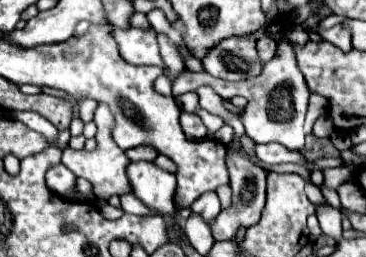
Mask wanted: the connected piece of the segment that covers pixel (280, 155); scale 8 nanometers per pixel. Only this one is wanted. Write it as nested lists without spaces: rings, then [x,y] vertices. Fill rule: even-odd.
[[[268,143],[268,145],[256,145],[254,147],[258,159],[262,159],[268,165],[278,165],[278,163],[296,163],[302,165],[304,155],[298,151],[288,151],[286,147],[280,147],[276,143]]]

